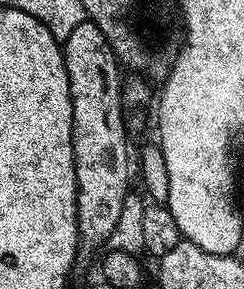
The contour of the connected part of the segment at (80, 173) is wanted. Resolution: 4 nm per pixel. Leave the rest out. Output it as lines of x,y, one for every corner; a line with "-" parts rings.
85,21
70,35
68,39
63,40
62,50
64,53
64,64
66,65
66,73
70,81
70,97
72,98
72,148
74,149
74,157
76,158
76,208
78,209
78,229
80,237
85,248
96,247
107,244
110,233
114,233
114,225
118,225
118,217
122,217
122,205
124,198
130,194
128,187
128,134
129,128
126,126
124,117
124,106
122,105
122,93
124,92
124,83
120,79
120,71
122,72
122,64
113,53
111,45
106,41
106,37
102,33
102,29
98,29
98,25
94,25
91,21

